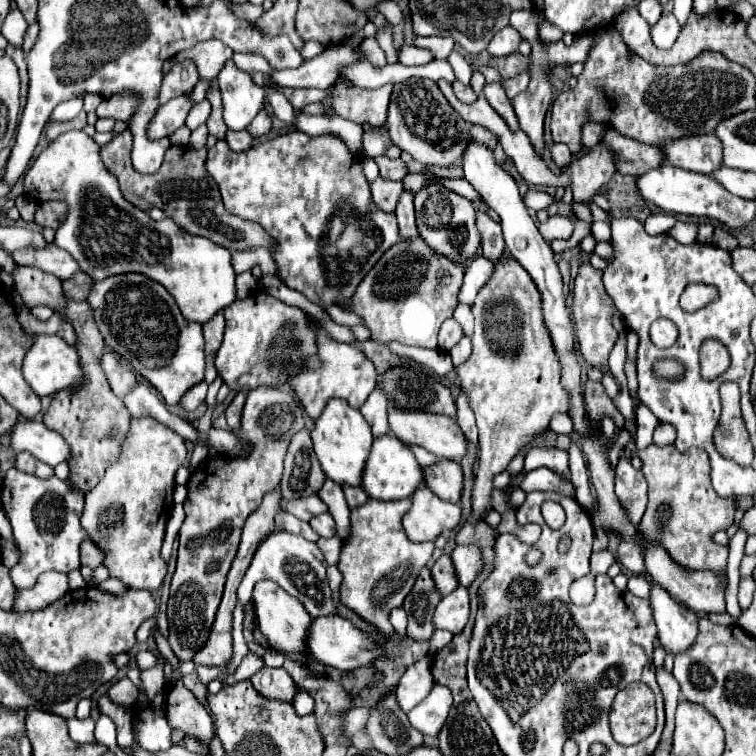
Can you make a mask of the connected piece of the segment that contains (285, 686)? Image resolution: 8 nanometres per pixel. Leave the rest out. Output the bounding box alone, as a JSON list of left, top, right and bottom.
[251,666,297,704]

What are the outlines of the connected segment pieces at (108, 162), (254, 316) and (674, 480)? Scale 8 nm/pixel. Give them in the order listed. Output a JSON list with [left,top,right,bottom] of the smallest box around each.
[[101,130,273,252],[215,290,313,392],[637,444,735,572]]

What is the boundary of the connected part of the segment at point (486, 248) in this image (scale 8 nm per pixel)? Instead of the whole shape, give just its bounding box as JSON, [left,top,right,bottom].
[477,214,505,262]

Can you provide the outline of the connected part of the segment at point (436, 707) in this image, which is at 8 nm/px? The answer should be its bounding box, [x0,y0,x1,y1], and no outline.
[407,684,453,738]

